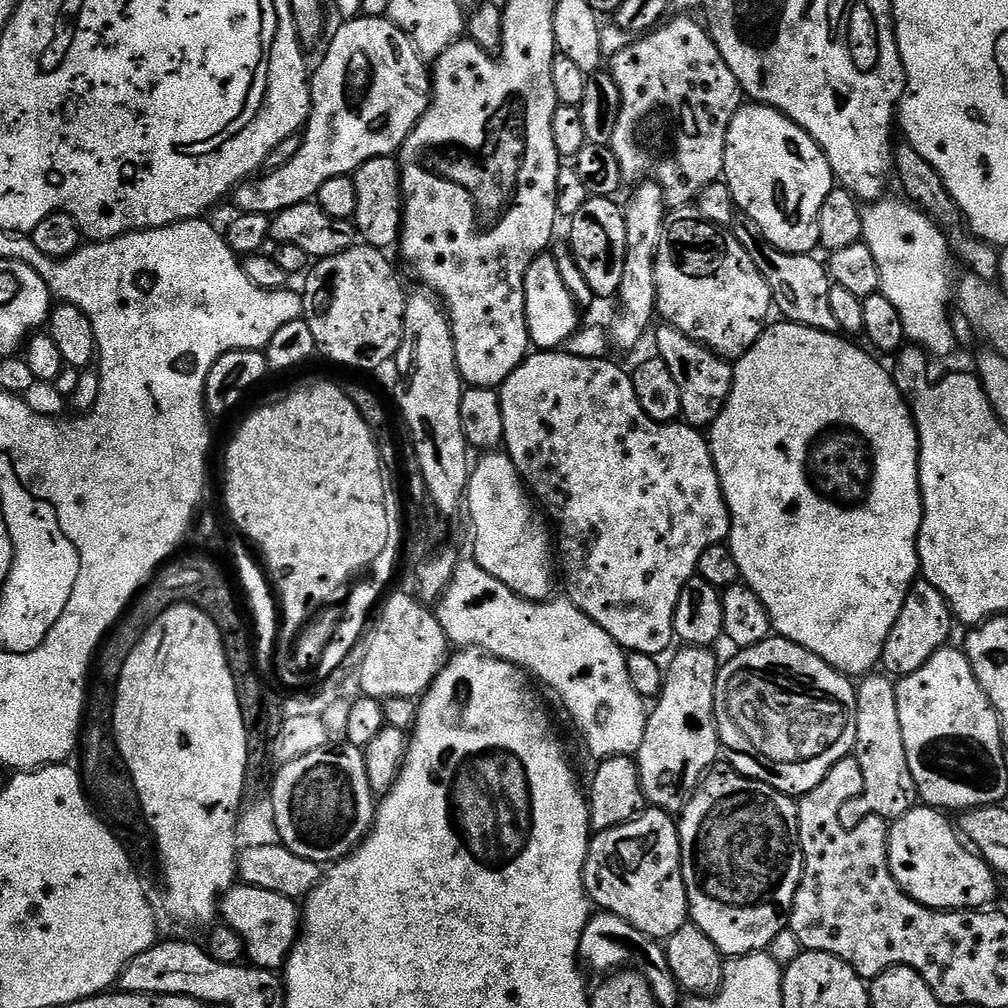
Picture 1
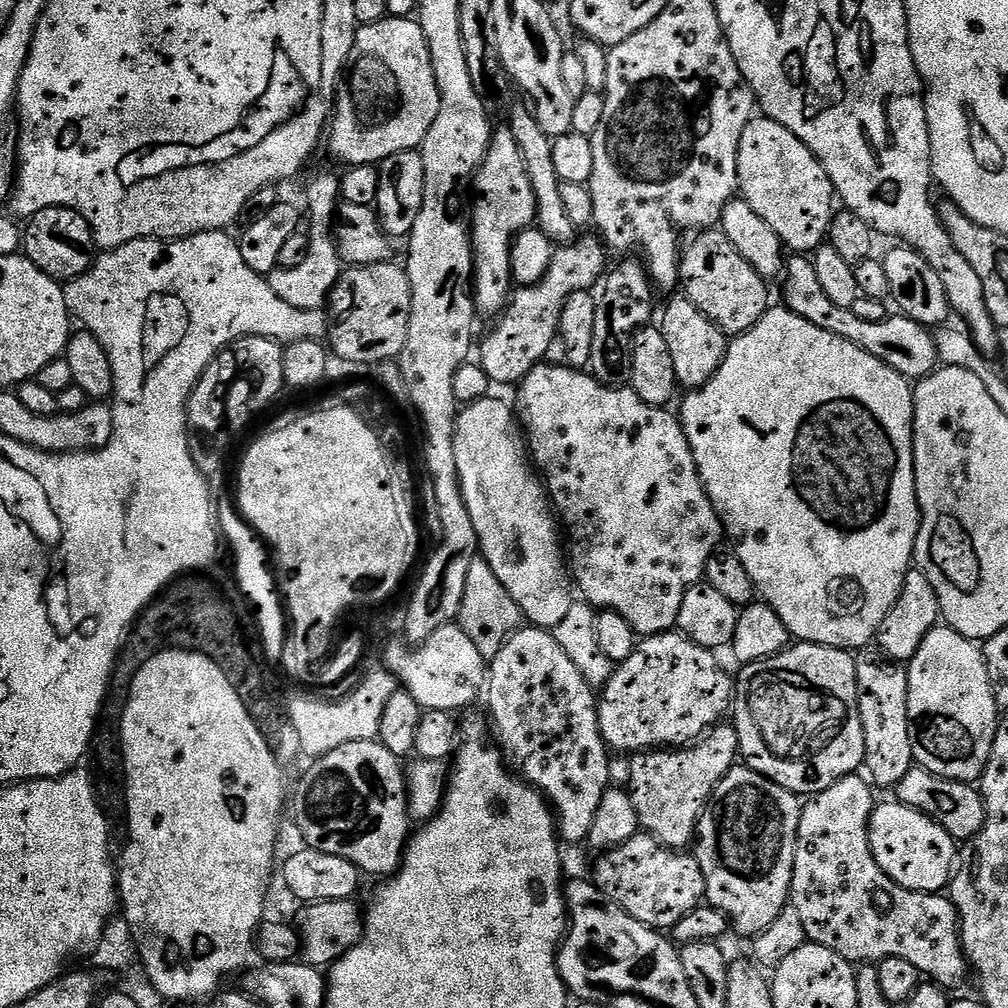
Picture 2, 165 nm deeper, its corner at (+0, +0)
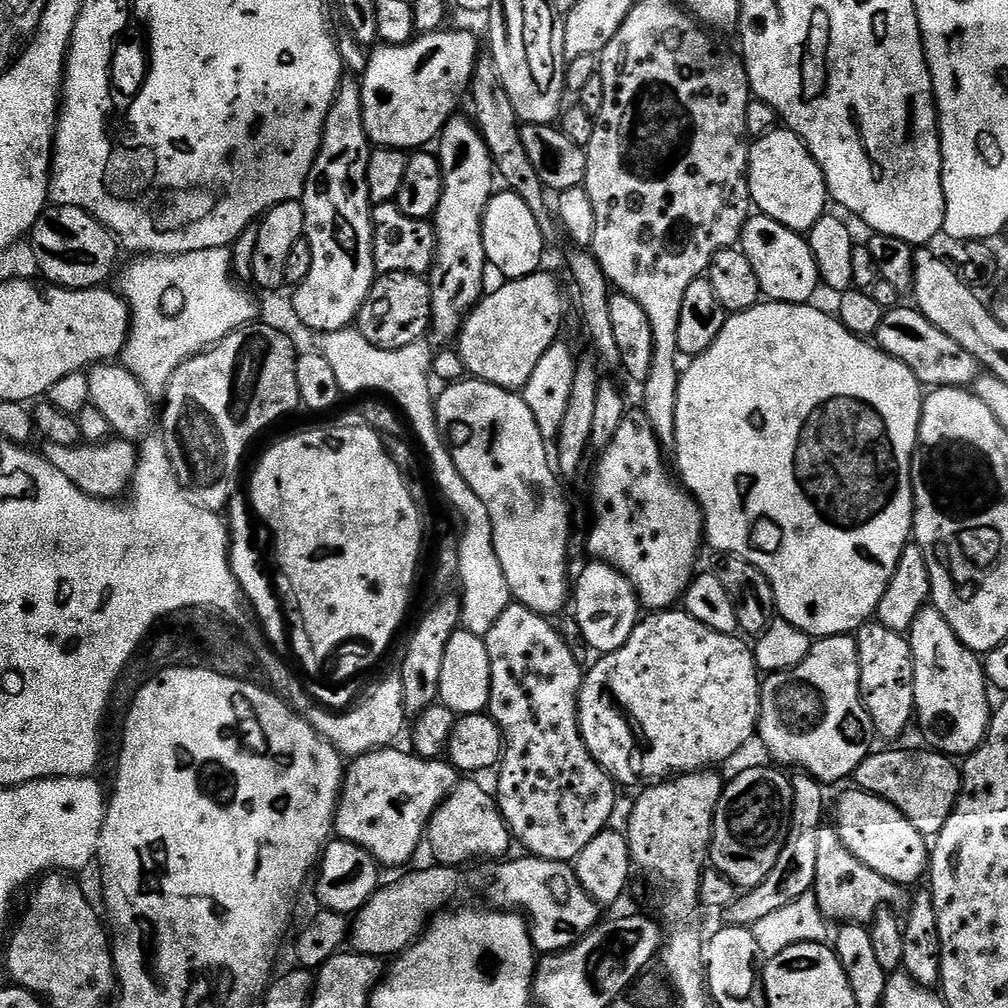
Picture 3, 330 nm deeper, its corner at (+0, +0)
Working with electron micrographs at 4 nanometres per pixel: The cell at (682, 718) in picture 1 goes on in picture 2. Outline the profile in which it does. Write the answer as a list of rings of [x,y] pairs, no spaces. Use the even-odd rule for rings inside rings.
[[[732,722],[717,724],[687,746],[635,753],[630,760],[630,782],[626,791],[632,796],[641,829],[666,848],[687,849],[696,835],[696,823],[712,799],[712,791],[729,770],[737,767],[739,756],[740,743]]]

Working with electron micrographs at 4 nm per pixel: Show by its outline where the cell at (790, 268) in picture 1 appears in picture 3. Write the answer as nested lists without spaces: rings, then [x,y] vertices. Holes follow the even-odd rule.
[[[897,306],[889,308],[882,318],[882,326],[878,326],[874,343],[886,354],[898,358],[919,378],[921,385],[934,388],[968,388],[982,375],[978,358],[970,354],[970,350],[962,350],[950,334],[942,334],[938,326],[934,326],[915,307]]]

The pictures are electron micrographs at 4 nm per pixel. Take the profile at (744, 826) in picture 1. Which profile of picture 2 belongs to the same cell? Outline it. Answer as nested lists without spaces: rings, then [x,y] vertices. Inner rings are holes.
[[[737,766],[729,770],[712,791],[712,799],[696,823],[694,855],[702,870],[707,903],[727,916],[734,932],[736,928],[740,936],[762,935],[784,908],[789,907],[801,811],[802,800],[796,793],[767,780],[753,768]]]

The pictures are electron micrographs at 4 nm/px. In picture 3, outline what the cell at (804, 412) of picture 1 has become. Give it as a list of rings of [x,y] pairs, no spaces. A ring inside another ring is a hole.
[[[761,302],[744,312],[733,312],[725,319],[718,338],[714,338],[711,346],[701,356],[695,357],[689,363],[692,365],[688,369],[686,367],[683,369],[680,385],[678,386],[678,394],[676,395],[676,443],[674,451],[676,451],[676,464],[680,467],[681,477],[679,476],[679,479],[682,481],[683,487],[690,493],[692,499],[696,501],[702,513],[702,536],[706,541],[707,547],[709,544],[710,547],[717,548],[717,553],[741,556],[746,562],[758,566],[758,570],[762,570],[762,574],[766,574],[766,578],[772,587],[772,602],[779,619],[798,626],[798,630],[802,630],[807,636],[823,638],[825,636],[854,634],[863,624],[869,623],[875,617],[876,608],[882,602],[882,594],[886,594],[888,584],[892,581],[894,570],[898,566],[905,548],[909,547],[910,537],[913,535],[912,513],[914,511],[912,503],[912,453],[915,452],[920,439],[920,415],[922,414],[925,393],[922,391],[919,378],[902,362],[898,362],[898,358],[886,354],[876,347],[875,343],[858,337],[853,332],[847,332],[840,325],[840,321],[835,315],[827,316],[822,309],[812,307],[811,303],[778,304],[775,302]]]

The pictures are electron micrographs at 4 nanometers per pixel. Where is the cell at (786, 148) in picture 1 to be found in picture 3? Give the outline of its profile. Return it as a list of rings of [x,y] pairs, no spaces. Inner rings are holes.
[[[780,126],[777,132],[768,132],[760,141],[753,143],[748,150],[748,192],[752,196],[752,204],[763,215],[774,218],[782,226],[790,230],[807,234],[815,226],[821,216],[825,215],[827,204],[830,204],[828,187],[824,181],[818,162],[810,154],[810,150],[795,132]]]

